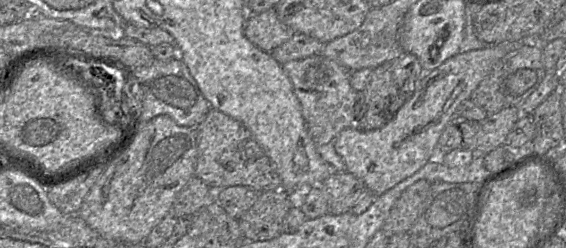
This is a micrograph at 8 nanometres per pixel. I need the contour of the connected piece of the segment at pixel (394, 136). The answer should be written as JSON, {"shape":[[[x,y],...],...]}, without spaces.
{"shape":[[[510,41],[510,42],[503,42],[497,45],[489,45],[485,46],[482,49],[474,50],[470,52],[466,52],[463,54],[458,53],[454,57],[448,59],[445,61],[441,66],[439,66],[437,69],[424,73],[423,77],[421,78],[418,87],[416,91],[411,95],[408,96],[406,101],[404,102],[403,106],[398,110],[398,112],[394,115],[394,117],[386,123],[384,126],[378,129],[364,131],[359,129],[358,127],[350,127],[342,130],[336,137],[335,137],[335,151],[337,154],[343,159],[346,171],[356,176],[358,179],[363,181],[363,183],[366,186],[367,192],[372,193],[376,197],[382,195],[389,189],[393,188],[395,185],[400,183],[402,180],[410,177],[414,173],[416,173],[418,170],[420,170],[429,160],[432,156],[436,156],[437,154],[437,145],[438,140],[445,129],[445,127],[450,123],[450,121],[455,117],[455,112],[459,105],[463,103],[464,101],[471,98],[473,92],[478,87],[480,82],[491,72],[492,68],[496,63],[499,61],[504,61],[506,57],[513,54],[518,48],[521,47],[521,45],[524,44],[524,42],[534,42],[534,41]]]}

